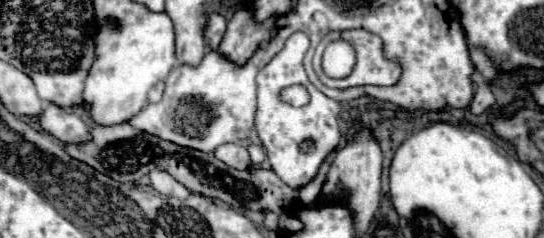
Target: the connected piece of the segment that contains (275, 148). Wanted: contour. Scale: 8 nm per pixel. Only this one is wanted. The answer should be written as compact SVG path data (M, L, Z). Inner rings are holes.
M295 32L283 46L283 50L273 56L273 60L257 76L257 122L255 130L259 134L261 146L267 150L267 160L273 172L291 188L303 188L309 184L325 156L339 146L341 140L341 120L347 116L347 106L327 98L319 92L307 78L303 70L303 56L309 48L309 38L303 32ZM293 84L301 84L309 90L309 104L295 108L281 100L281 90ZM311 140L309 150L303 150L301 144Z

